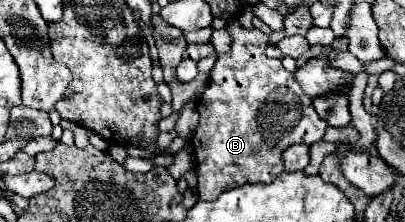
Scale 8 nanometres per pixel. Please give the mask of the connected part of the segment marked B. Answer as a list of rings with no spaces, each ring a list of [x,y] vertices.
[[[238,19],[226,23],[224,27],[232,35],[232,45],[228,53],[218,55],[212,71],[210,83],[202,97],[196,101],[196,111],[200,123],[190,139],[196,157],[196,177],[198,177],[198,197],[202,201],[214,201],[226,189],[242,187],[246,183],[268,183],[274,181],[284,171],[282,153],[296,143],[312,145],[318,141],[316,133],[324,133],[328,123],[318,117],[312,107],[312,99],[304,95],[294,73],[286,71],[280,59],[268,59],[264,49],[268,47],[268,35],[250,27],[242,27]]]

